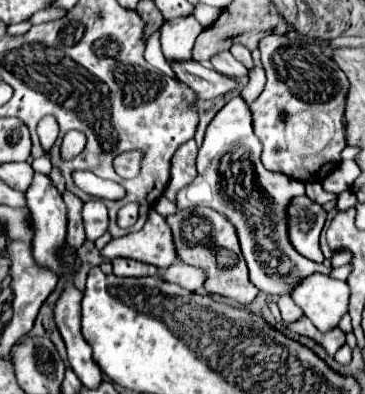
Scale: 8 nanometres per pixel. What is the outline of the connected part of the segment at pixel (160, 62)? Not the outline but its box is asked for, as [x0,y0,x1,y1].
[144,30,176,78]

